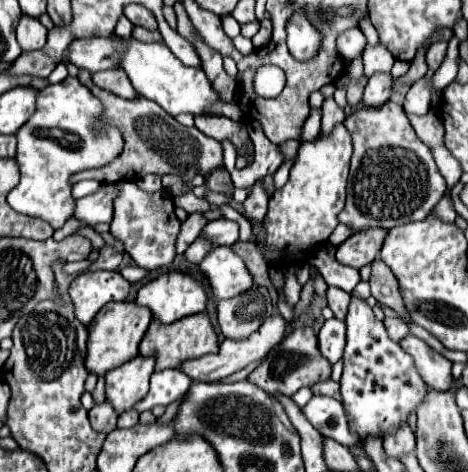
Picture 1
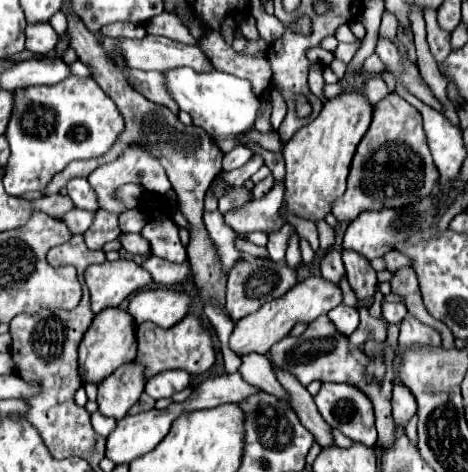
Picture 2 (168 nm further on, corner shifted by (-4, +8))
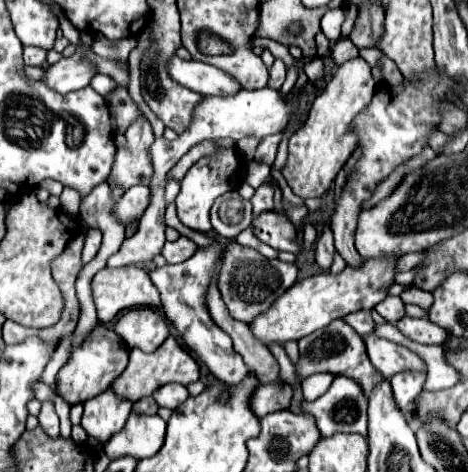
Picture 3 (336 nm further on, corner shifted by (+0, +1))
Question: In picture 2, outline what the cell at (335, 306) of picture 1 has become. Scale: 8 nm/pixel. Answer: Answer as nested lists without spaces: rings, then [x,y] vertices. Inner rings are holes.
[[[331,250],[331,252],[325,254],[325,258],[321,260],[321,274],[323,274],[325,280],[329,280],[333,284],[341,284],[341,278],[345,276],[341,252]]]

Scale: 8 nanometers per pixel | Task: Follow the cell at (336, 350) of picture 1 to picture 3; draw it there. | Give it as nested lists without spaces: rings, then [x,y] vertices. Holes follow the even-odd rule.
[[[357,311],[347,317],[343,317],[359,335],[369,335],[375,331],[375,321],[371,317],[371,311]]]

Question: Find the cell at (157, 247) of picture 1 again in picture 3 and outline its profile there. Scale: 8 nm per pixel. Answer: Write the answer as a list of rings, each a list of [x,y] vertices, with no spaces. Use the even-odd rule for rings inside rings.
[[[185,237],[185,241],[169,241],[169,245],[163,249],[163,257],[167,259],[167,263],[183,263],[185,259],[189,259],[193,253],[197,251],[197,245]]]

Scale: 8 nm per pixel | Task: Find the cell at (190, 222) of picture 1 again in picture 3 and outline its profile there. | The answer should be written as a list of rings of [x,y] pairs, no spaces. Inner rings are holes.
[[[281,133],[279,135],[269,135],[267,139],[261,141],[261,145],[257,147],[257,153],[255,153],[255,159],[263,159],[263,163],[271,165],[275,161],[275,155],[277,155],[277,149],[279,149],[279,143],[281,143]]]

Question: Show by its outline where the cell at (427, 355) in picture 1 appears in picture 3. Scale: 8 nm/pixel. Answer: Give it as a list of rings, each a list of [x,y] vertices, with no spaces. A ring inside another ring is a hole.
[[[405,315],[401,321],[397,321],[397,329],[405,333],[409,339],[423,345],[441,345],[447,339],[447,333],[429,319],[415,319]]]

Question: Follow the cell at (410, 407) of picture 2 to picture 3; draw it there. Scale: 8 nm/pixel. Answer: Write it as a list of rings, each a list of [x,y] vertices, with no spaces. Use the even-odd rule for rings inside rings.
[[[405,371],[405,373],[393,375],[391,387],[401,411],[405,411],[407,405],[413,403],[415,397],[421,393],[425,379],[427,379],[427,371]]]

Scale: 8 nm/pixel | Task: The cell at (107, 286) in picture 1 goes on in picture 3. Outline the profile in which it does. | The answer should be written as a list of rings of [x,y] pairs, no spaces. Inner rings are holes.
[[[129,265],[129,267],[119,267],[119,269],[111,269],[105,267],[103,271],[99,271],[93,281],[91,281],[91,289],[93,289],[93,301],[97,307],[97,317],[101,323],[109,323],[113,321],[119,311],[123,309],[135,309],[135,307],[161,307],[161,299],[159,299],[159,291],[153,287],[149,273]]]

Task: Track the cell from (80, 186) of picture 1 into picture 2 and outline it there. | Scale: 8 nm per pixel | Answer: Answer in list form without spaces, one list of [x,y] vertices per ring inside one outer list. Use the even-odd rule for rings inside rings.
[[[73,178],[67,184],[67,192],[69,192],[69,198],[73,200],[73,204],[77,208],[97,210],[97,198],[95,198],[95,192],[91,190],[87,178]]]

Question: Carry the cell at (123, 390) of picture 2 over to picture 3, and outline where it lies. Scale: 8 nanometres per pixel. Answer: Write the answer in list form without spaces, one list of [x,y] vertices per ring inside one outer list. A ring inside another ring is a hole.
[[[113,389],[99,393],[91,401],[83,403],[83,407],[85,411],[83,411],[81,427],[89,437],[93,437],[99,443],[107,443],[111,435],[123,429],[131,413],[131,403],[117,397]]]

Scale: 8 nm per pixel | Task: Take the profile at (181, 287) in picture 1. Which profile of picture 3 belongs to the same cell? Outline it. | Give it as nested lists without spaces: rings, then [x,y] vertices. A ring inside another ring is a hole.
[[[149,307],[127,311],[113,329],[129,349],[139,347],[143,353],[155,351],[169,337],[169,323],[157,309]]]

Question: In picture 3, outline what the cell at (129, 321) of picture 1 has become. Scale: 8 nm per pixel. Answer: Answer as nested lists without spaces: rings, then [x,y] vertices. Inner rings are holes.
[[[97,325],[91,335],[77,345],[77,349],[71,351],[69,361],[61,367],[61,371],[57,373],[57,383],[55,383],[55,391],[59,397],[63,397],[69,405],[77,405],[77,403],[85,403],[87,399],[93,399],[95,395],[103,393],[109,389],[109,385],[123,373],[123,369],[127,367],[127,359],[129,359],[129,351],[125,351],[125,345],[121,343],[121,339],[115,335],[113,329],[105,327],[105,325]]]

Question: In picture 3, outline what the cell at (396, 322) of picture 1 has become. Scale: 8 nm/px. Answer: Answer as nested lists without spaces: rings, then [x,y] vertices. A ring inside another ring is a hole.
[[[393,295],[383,299],[383,303],[375,305],[375,311],[381,317],[385,317],[389,323],[397,323],[401,317],[405,317],[405,305],[401,303],[401,297],[393,297]]]

